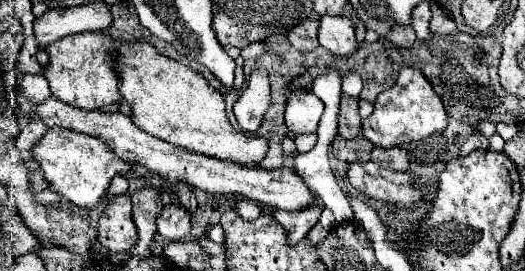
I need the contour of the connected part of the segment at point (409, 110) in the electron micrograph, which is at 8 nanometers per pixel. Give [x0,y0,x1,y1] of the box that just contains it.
[361,67,447,149]

